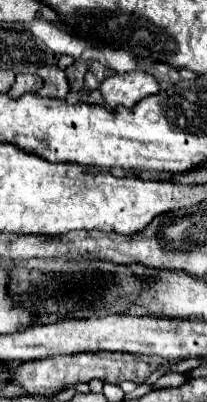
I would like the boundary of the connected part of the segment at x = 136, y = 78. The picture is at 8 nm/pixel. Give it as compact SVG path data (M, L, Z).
M130 71L124 75L110 75L108 79L102 81L100 91L106 99L106 107L116 109L118 105L124 107L134 107L140 99L148 95L156 95L160 91L160 85L154 75L146 71Z

